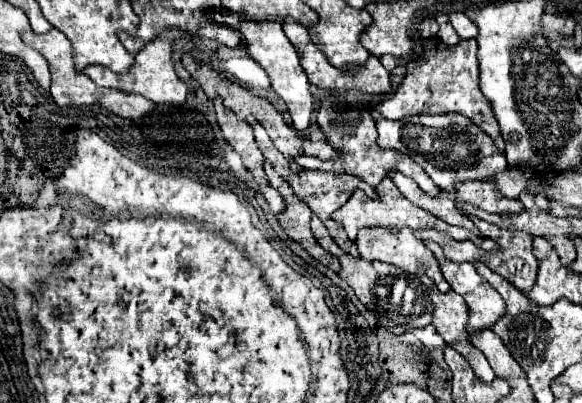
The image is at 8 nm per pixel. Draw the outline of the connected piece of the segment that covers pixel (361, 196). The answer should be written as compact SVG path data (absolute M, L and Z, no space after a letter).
M385 177L385 179L375 187L375 191L377 191L377 199L369 199L361 189L355 189L353 195L349 197L347 205L343 205L343 209L337 209L337 211L333 213L333 217L331 217L331 219L335 219L337 223L341 223L341 225L345 227L345 231L347 231L347 235L349 235L351 241L355 241L357 231L363 229L363 227L389 227L389 229L401 229L401 227L409 227L409 229L427 227L427 229L429 229L429 227L433 227L433 229L439 229L439 231L449 233L449 235L451 235L453 239L457 239L457 241L471 239L471 241L475 241L475 245L479 245L481 249L497 249L497 245L495 245L493 241L487 241L487 239L477 237L477 235L469 235L463 227L453 227L453 225L449 225L449 223L437 219L435 215L427 213L425 209L421 209L421 207L409 203L405 197L401 197L399 189L395 189L395 183L393 183L389 177Z

